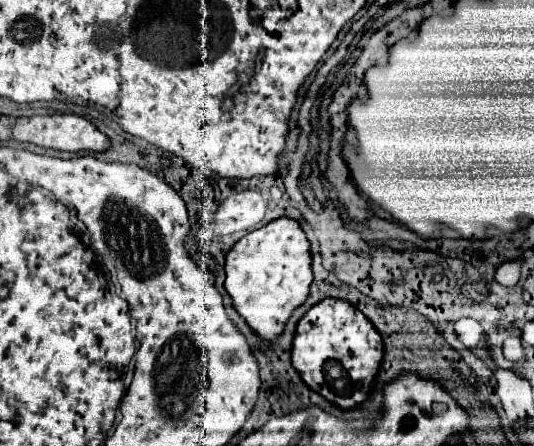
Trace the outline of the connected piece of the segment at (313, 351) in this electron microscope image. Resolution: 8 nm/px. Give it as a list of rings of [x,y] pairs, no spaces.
[[[325,299],[313,305],[313,309],[309,309],[297,325],[293,341],[293,367],[309,389],[339,409],[355,409],[369,397],[381,359],[383,341],[379,331],[359,309],[345,301]]]

